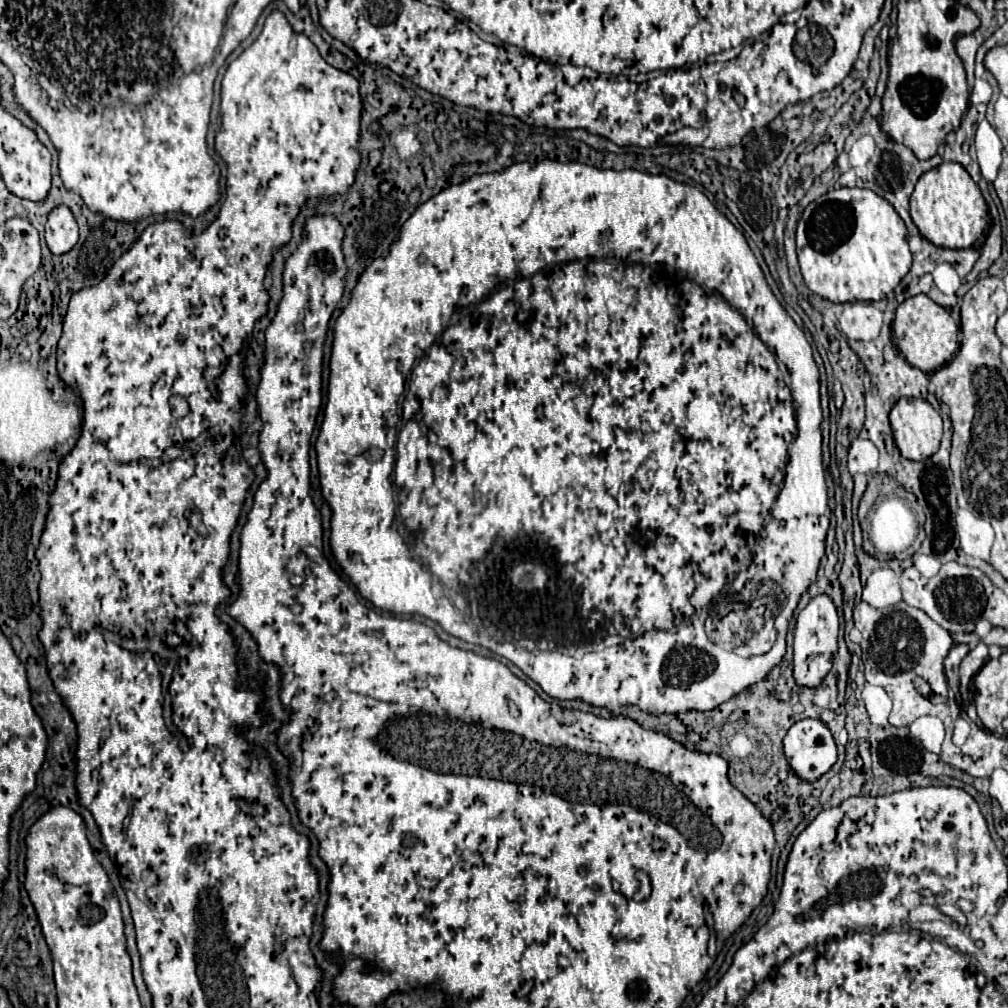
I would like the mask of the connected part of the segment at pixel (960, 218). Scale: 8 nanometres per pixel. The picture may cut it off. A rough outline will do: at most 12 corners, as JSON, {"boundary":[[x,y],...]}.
{"boundary":[[960,163],[922,173],[910,217],[946,249],[972,247],[986,201]]}

